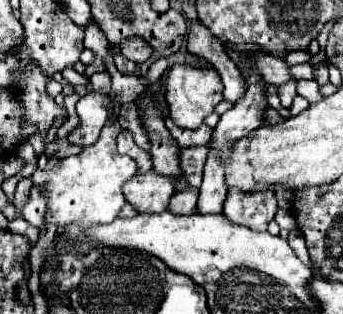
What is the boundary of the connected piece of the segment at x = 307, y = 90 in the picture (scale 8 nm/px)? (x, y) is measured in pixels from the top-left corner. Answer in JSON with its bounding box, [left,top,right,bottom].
[298,79,322,103]

